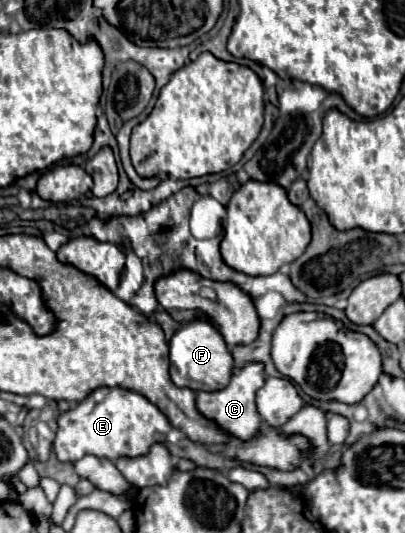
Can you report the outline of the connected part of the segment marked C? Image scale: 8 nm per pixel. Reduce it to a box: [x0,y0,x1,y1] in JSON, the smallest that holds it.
[197,362,265,440]

